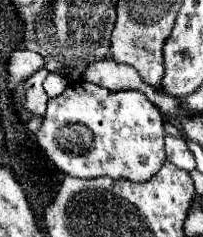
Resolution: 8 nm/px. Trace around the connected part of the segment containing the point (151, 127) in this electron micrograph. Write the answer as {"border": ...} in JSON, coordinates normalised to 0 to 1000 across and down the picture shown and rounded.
{"border":[[[433,346],[345,354],[315,380],[315,397],[236,422],[227,498],[177,565],[177,608],[296,717],[374,751],[542,743],[552,759],[709,768],[709,759],[749,759],[749,743],[818,684],[798,473],[709,397],[670,380],[552,388],[532,371]]]}

